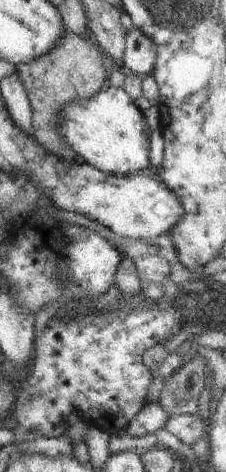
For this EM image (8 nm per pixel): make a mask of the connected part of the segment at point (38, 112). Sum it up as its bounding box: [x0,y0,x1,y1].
[16,27,108,164]

